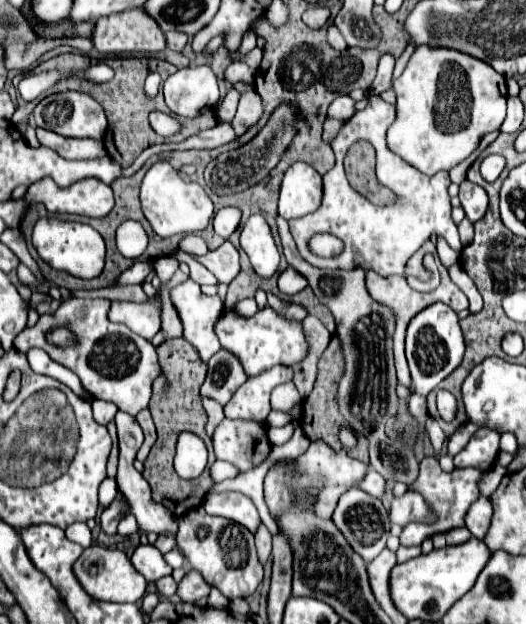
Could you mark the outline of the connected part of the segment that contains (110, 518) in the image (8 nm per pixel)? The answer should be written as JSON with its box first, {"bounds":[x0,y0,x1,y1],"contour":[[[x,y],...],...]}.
{"bounds":[101,495,127,535],"contour":[[[119,495],[111,507],[107,507],[103,513],[101,513],[101,529],[105,535],[115,535],[117,531],[117,525],[121,521],[121,517],[127,513],[127,507],[125,507],[125,501],[123,501],[123,495]]]}

